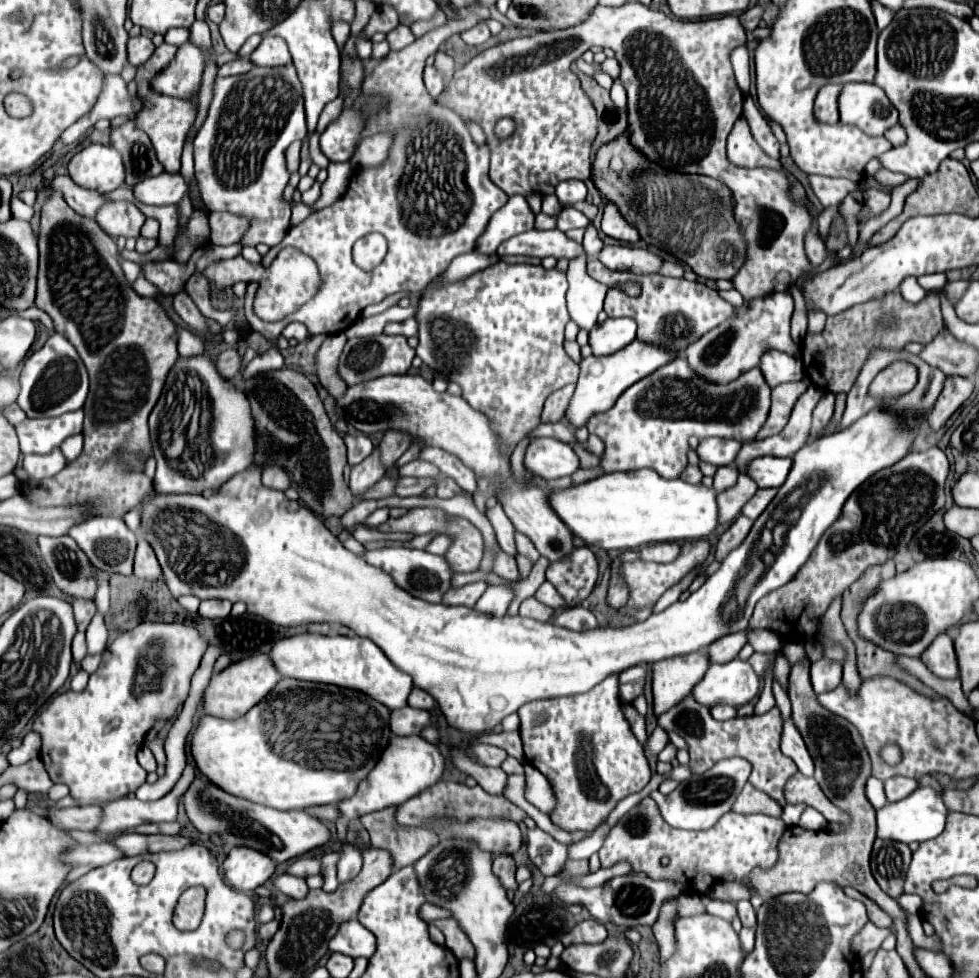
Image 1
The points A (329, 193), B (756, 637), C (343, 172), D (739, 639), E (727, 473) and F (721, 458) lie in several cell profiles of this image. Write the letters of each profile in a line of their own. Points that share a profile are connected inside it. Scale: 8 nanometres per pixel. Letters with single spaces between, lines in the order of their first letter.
A C
B
D
E
F

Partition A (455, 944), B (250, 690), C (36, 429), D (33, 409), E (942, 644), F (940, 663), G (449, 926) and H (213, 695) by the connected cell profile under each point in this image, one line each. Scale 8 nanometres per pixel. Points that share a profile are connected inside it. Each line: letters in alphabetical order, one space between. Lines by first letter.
A G
B H
C
D
E F

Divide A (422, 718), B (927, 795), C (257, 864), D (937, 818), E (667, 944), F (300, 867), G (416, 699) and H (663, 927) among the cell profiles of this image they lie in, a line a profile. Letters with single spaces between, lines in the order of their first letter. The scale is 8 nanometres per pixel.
A
B D
C
E H
F
G

